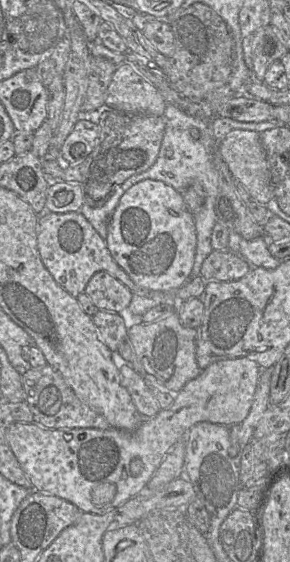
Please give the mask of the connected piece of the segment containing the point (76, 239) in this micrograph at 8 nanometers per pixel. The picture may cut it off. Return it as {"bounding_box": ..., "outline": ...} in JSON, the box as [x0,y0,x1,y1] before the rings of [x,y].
{"bounding_box":[36,211,205,303],"outline":[[[79,211],[68,213],[41,212],[36,226],[37,247],[41,260],[54,280],[70,295],[78,297],[84,293],[91,277],[98,271],[107,271],[133,294],[145,296],[161,303],[182,303],[191,298],[200,298],[205,281],[201,276],[191,277],[180,288],[170,291],[155,291],[136,285],[128,274],[113,259],[105,240]]]}

